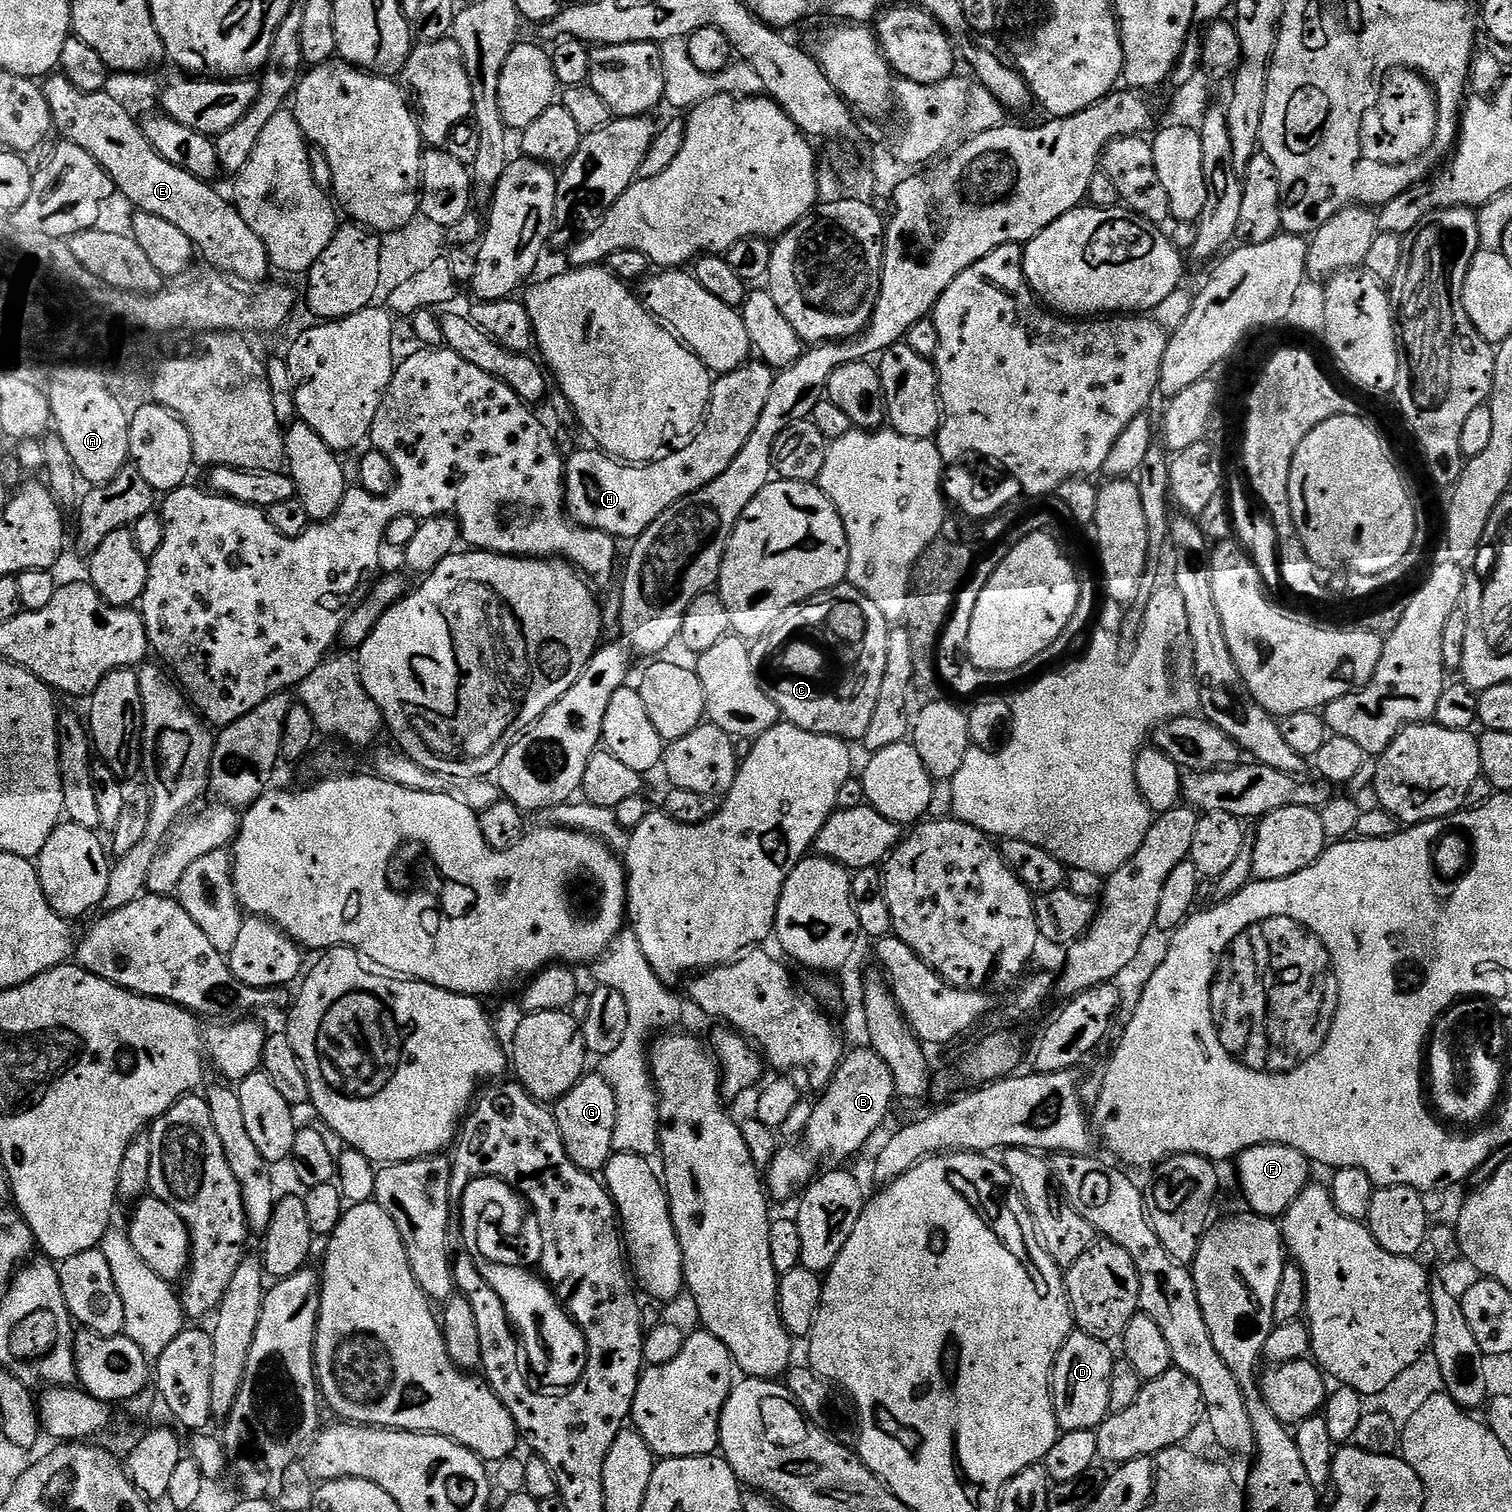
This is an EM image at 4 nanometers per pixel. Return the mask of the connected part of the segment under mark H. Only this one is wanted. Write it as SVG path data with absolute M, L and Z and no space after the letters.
M749 362L738 370L723 373L713 383L712 400L702 427L692 438L696 440L689 439L685 448L669 451L663 458L639 465L621 462L591 447L581 447L571 453L564 466L564 502L568 515L583 528L605 532L620 542L635 541L650 525L658 522L674 502L714 482L714 478L738 458L742 446L746 446L746 438L750 438L754 426L758 426L766 398L770 398L773 379L773 369L763 362Z

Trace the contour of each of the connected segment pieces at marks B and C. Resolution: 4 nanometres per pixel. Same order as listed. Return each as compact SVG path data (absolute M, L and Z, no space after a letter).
M870 1046L863 1047L856 1048L853 1052L851 1049L845 1055L843 1062L832 1076L832 1081L828 1083L827 1088L819 1093L820 1101L813 1106L812 1113L808 1116L808 1125L804 1128L804 1141L794 1145L793 1148L784 1146L779 1149L766 1171L766 1180L771 1187L773 1184L776 1188L798 1188L798 1190L808 1188L821 1171L820 1160L850 1159L855 1152L862 1151L864 1143L883 1126L884 1119L887 1118L888 1111L892 1108L892 1100L897 1099L894 1078L890 1074L890 1066L886 1066L884 1059Z
M851 586L832 588L782 610L782 614L774 618L771 630L755 637L750 648L750 670L754 670L754 678L758 678L758 686L762 686L762 694L778 706L781 717L787 723L819 736L836 736L845 742L860 742L874 715L878 690L882 690L889 631L890 622L868 596L863 596Z

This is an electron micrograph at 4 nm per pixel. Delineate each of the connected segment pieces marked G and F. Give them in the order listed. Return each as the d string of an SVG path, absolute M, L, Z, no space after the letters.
M598 1074L581 1076L566 1095L555 1101L554 1115L558 1122L558 1134L562 1134L562 1146L574 1166L584 1172L600 1174L604 1167L613 1163L618 1102L614 1102L614 1090L610 1090L610 1082L606 1082L606 1078Z
M1259 1144L1253 1148L1247 1148L1245 1152L1235 1157L1235 1164L1236 1172L1240 1175L1240 1188L1244 1191L1244 1200L1249 1204L1247 1207L1259 1216L1283 1217L1288 1207L1301 1196L1310 1183L1310 1177L1308 1177L1310 1161L1298 1150L1291 1148L1289 1144Z

